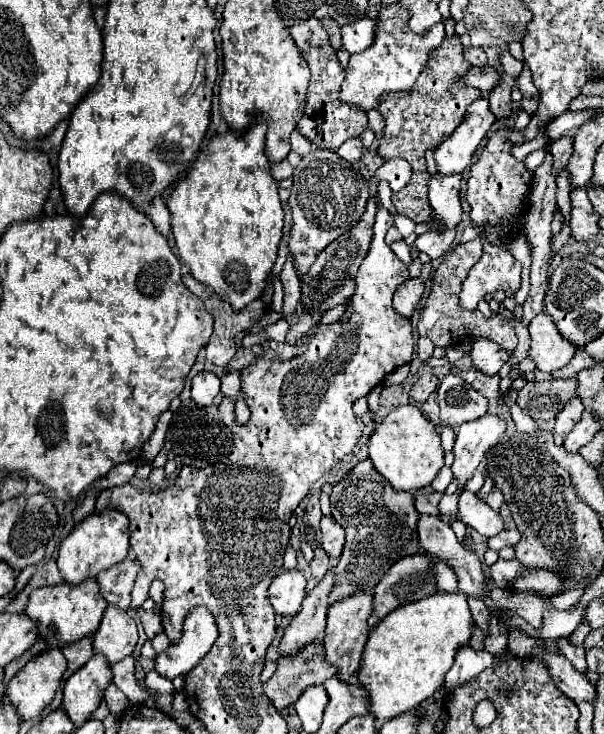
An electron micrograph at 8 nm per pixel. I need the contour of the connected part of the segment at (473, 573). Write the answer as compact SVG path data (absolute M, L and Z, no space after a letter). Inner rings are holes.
M421 514L419 516L419 544L423 546L425 552L429 552L431 556L451 564L459 576L459 590L465 594L465 596L473 596L473 598L479 598L483 600L485 596L491 594L491 590L487 588L487 576L485 572L481 570L481 562L477 558L477 554L471 554L469 550L465 550L459 542L457 542L457 536L455 532L451 530L449 524L445 524L439 516L429 516L429 514Z

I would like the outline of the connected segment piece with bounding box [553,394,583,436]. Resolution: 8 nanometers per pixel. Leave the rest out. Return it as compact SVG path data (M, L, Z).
M575 394L565 406L563 410L557 414L555 418L555 434L559 436L567 436L567 432L571 432L571 428L579 422L579 416L583 414L583 404L579 400L579 396Z

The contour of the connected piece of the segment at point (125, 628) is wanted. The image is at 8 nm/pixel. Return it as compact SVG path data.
M107 606L101 626L93 634L93 652L103 654L113 666L115 662L131 656L137 646L137 626L135 620L115 606Z

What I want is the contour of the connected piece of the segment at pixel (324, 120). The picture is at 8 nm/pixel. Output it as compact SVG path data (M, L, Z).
M309 18L301 24L295 24L289 28L291 38L299 46L309 70L311 70L311 80L309 80L309 90L307 90L307 100L305 100L305 112L297 124L299 134L303 134L315 148L323 150L333 150L339 148L345 140L349 138L359 138L361 132L367 128L367 112L361 108L343 104L339 100L339 88L341 80L345 76L343 66L337 60L337 52L329 44L329 34L323 28L319 18Z

